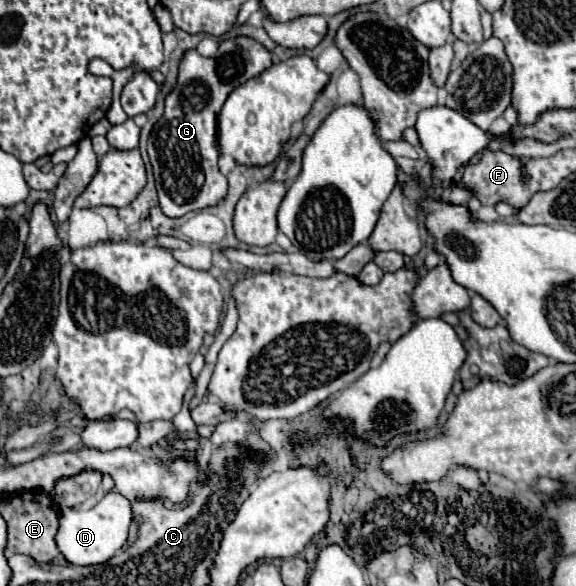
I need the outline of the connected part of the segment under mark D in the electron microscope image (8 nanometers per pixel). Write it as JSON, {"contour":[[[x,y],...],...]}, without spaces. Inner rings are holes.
{"contour":[[[111,490],[89,510],[61,510],[59,512],[59,530],[57,530],[57,546],[67,558],[69,564],[89,566],[107,562],[127,540],[127,530],[131,524],[131,504],[117,490]]]}

